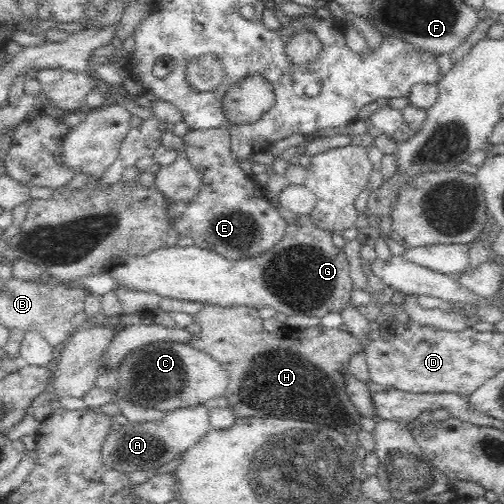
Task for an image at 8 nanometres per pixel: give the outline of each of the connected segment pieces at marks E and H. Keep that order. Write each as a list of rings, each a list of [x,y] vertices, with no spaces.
[[[226,127],[189,130],[184,136],[185,156],[202,174],[200,193],[191,202],[170,203],[168,217],[176,219],[174,228],[180,236],[190,236],[194,245],[240,261],[262,255],[281,242],[287,223],[265,198],[253,175],[247,175],[232,155],[230,133]]]
[[[204,303],[202,310],[199,314],[193,317],[193,323],[200,326],[200,334],[193,334],[192,340],[188,343],[192,348],[201,350],[206,354],[209,354],[223,369],[228,373],[229,383],[223,394],[226,398],[228,407],[233,412],[236,418],[290,418],[294,420],[300,420],[304,422],[312,422],[317,425],[326,425],[328,428],[338,431],[340,434],[357,434],[360,432],[362,425],[360,425],[360,418],[362,415],[356,410],[356,407],[352,406],[352,401],[345,389],[346,374],[350,373],[348,369],[348,361],[353,354],[361,352],[360,343],[358,340],[348,332],[344,327],[341,328],[326,328],[322,324],[306,328],[305,330],[291,330],[284,328],[280,333],[274,332],[269,334],[263,328],[263,320],[258,314],[258,309],[247,306],[216,306],[213,304]]]

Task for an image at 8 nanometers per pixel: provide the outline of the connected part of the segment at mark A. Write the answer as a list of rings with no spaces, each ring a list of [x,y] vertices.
[[[206,405],[180,407],[166,411],[163,413],[162,420],[159,421],[145,423],[128,421],[126,424],[121,424],[120,428],[110,428],[102,445],[101,461],[104,466],[118,470],[120,473],[158,469],[200,442],[210,427]]]

